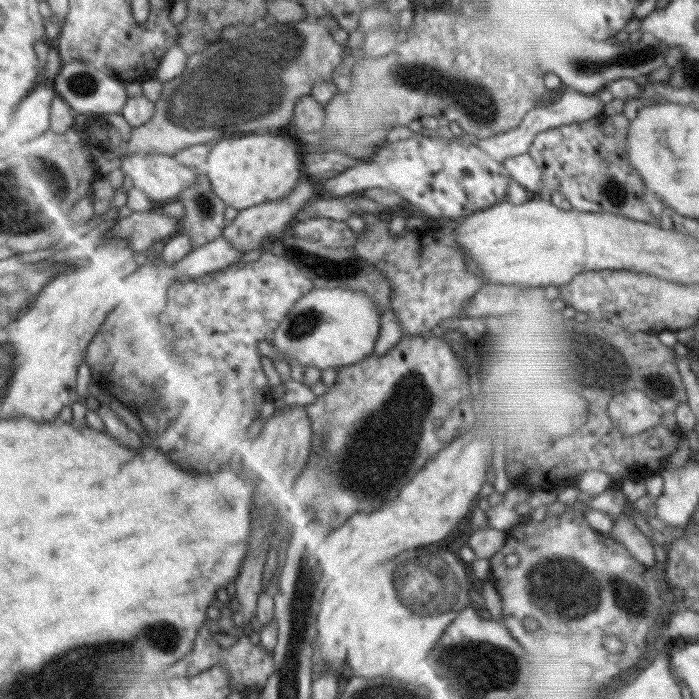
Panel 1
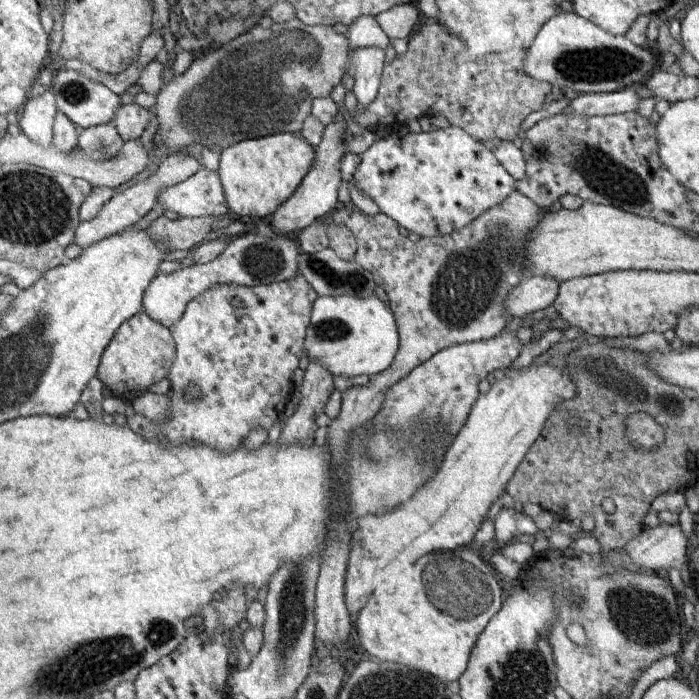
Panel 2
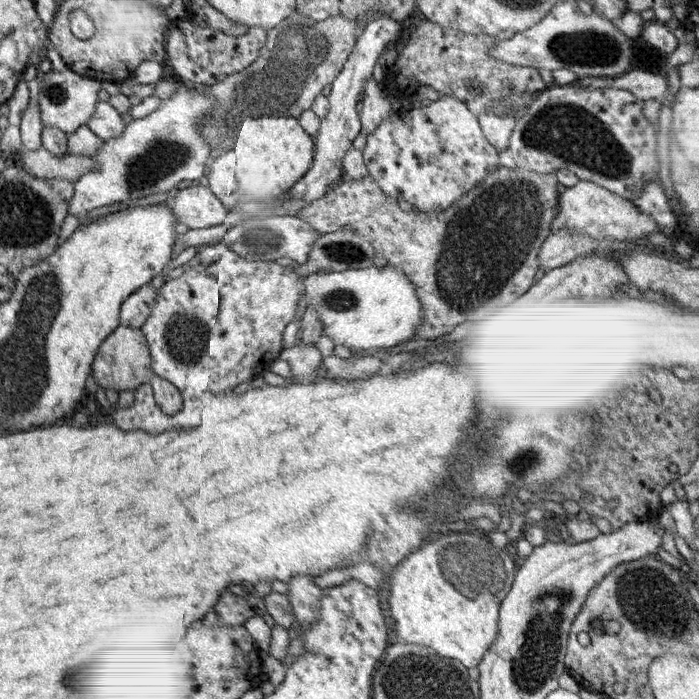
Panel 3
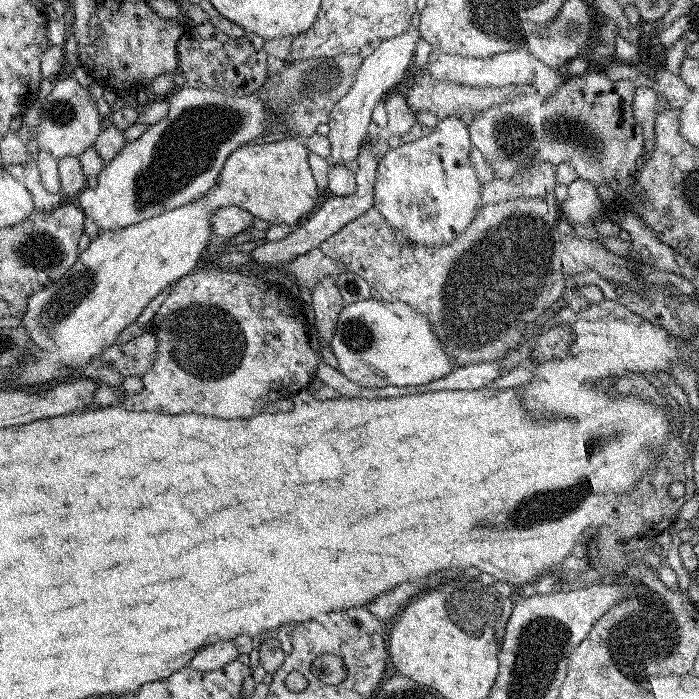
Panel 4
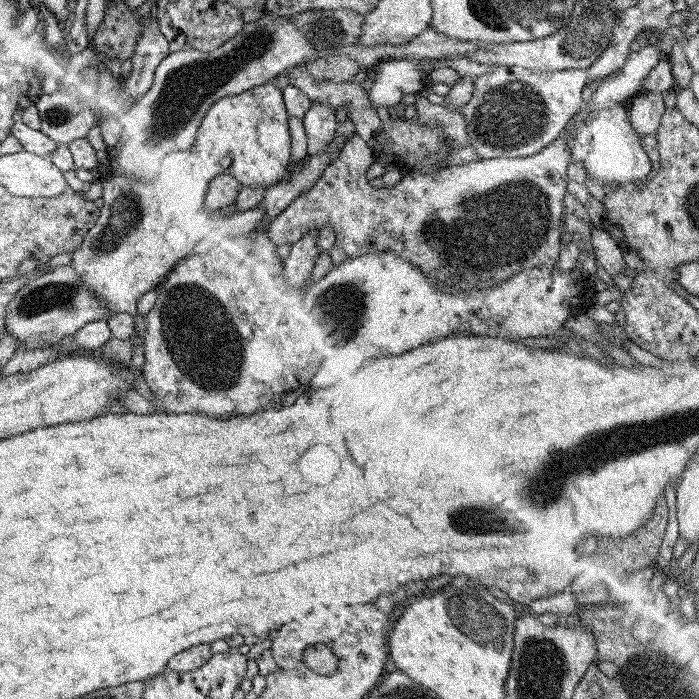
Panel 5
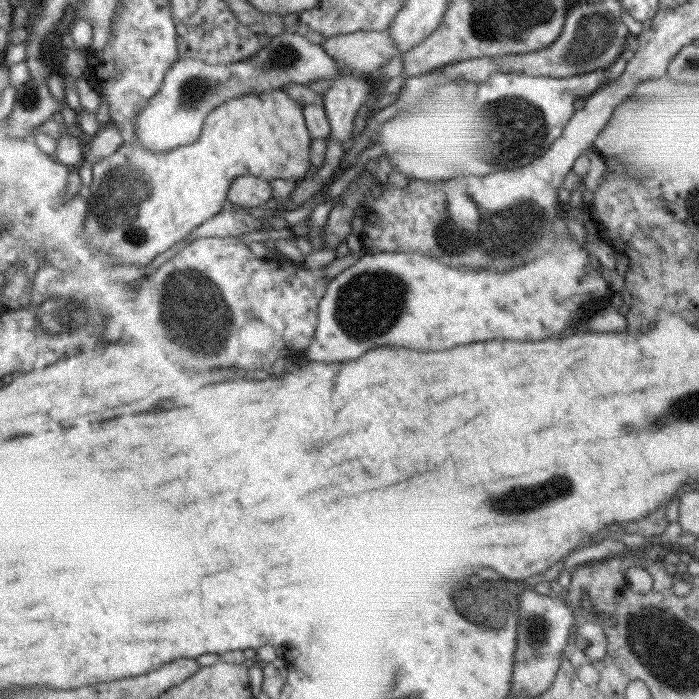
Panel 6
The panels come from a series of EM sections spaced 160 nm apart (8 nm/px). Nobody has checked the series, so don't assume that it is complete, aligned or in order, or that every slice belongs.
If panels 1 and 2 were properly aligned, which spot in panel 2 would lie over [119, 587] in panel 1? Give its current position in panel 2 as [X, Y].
[104, 581]

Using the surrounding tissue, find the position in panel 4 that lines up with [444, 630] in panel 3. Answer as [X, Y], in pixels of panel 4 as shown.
[434, 663]

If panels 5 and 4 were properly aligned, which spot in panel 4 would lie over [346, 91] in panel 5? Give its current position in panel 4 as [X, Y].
[362, 133]

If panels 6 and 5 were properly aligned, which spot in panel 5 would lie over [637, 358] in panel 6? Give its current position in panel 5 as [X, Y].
[637, 365]

